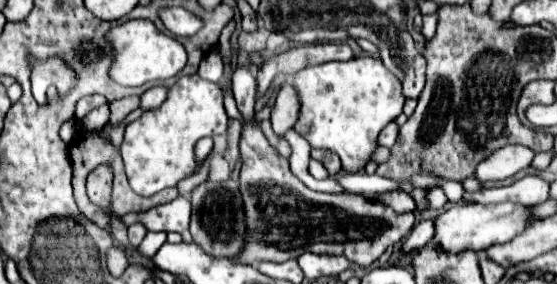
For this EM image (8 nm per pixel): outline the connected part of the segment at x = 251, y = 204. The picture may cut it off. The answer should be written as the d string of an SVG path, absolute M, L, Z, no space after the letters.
M236 67L232 75L232 93L246 119L240 139L240 191L246 203L250 239L246 241L246 255L242 255L240 263L254 265L258 261L288 261L310 251L318 255L344 255L350 263L368 267L390 245L402 243L408 237L414 227L414 213L396 213L392 207L382 205L380 201L362 199L360 195L312 191L290 171L288 159L278 155L252 117L256 79L250 67Z

